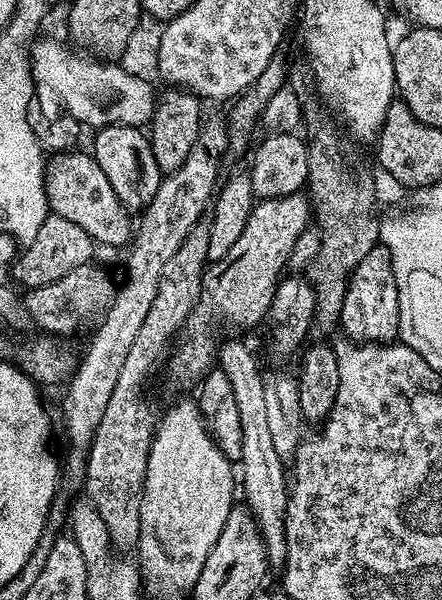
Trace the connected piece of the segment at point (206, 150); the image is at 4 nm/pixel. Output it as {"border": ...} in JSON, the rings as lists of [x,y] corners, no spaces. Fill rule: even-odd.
{"border":[[[218,118],[203,121],[202,131],[198,134],[198,143],[188,154],[188,160],[180,168],[165,175],[156,188],[156,196],[141,211],[136,229],[129,243],[130,255],[126,258],[126,279],[117,287],[117,294],[104,317],[98,331],[90,338],[86,346],[86,355],[78,366],[78,371],[71,375],[65,387],[66,399],[62,402],[62,414],[66,417],[66,438],[70,447],[66,450],[64,470],[72,477],[81,479],[86,468],[86,455],[96,436],[96,428],[100,428],[100,420],[104,420],[104,408],[108,408],[108,399],[112,396],[112,388],[116,388],[116,376],[120,376],[120,367],[124,364],[124,356],[132,348],[136,336],[140,332],[140,324],[144,324],[144,316],[148,316],[148,308],[152,308],[152,300],[156,300],[156,292],[160,284],[160,276],[164,272],[164,264],[176,256],[176,248],[184,244],[188,232],[199,225],[202,213],[207,213],[212,199],[220,186],[218,178],[218,157],[228,150],[228,126]]]}

